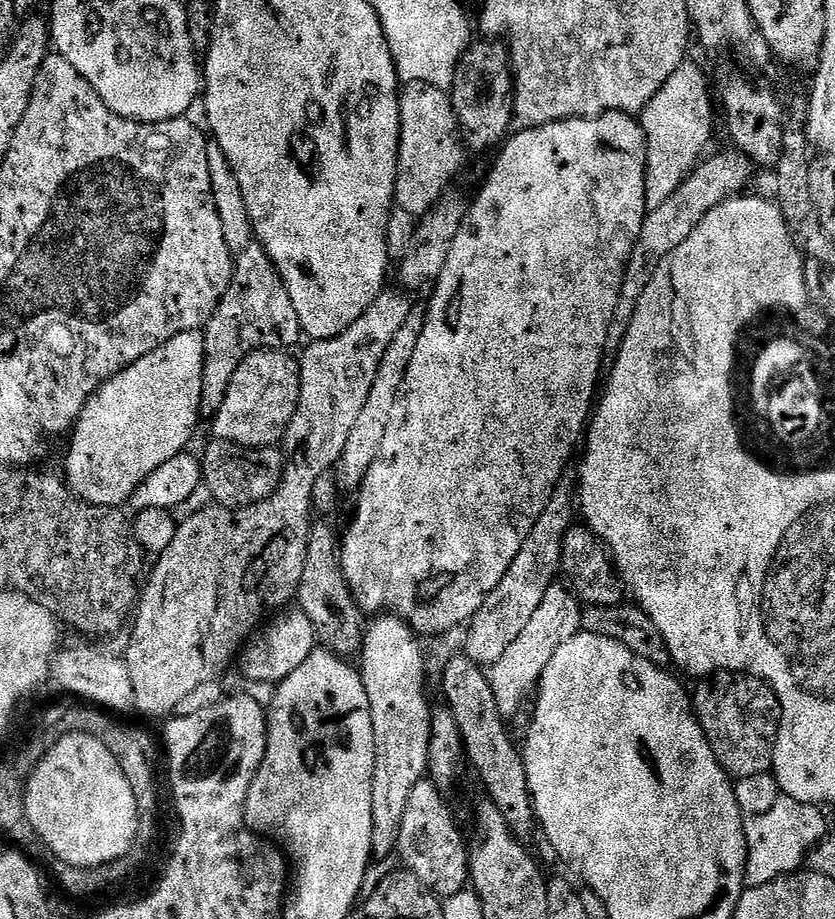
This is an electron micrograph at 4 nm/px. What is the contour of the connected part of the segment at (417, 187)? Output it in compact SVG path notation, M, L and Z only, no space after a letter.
M409 84L400 94L400 160L396 164L395 207L423 218L445 195L448 183L464 164L456 113L445 89L432 92L432 84Z

